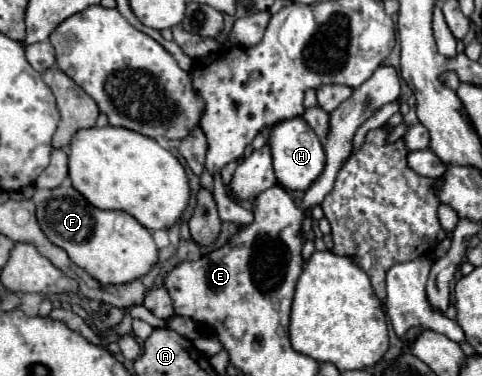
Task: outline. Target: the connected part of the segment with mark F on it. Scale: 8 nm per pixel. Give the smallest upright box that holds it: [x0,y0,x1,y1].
[37,184,157,282]

